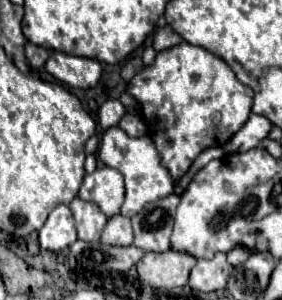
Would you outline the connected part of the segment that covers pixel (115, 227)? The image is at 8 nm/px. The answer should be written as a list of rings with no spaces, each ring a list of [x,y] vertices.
[[[121,214],[111,216],[105,224],[105,228],[103,228],[101,242],[111,244],[111,246],[129,246],[129,244],[133,244],[131,220],[121,216]]]

